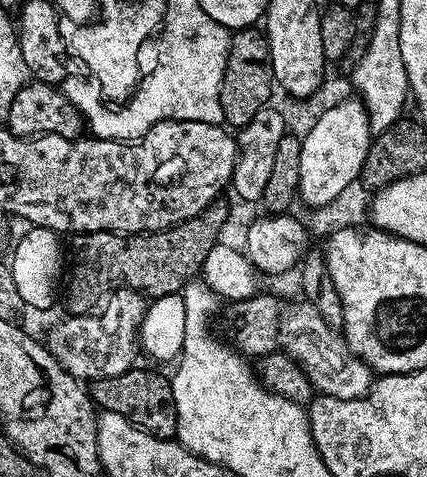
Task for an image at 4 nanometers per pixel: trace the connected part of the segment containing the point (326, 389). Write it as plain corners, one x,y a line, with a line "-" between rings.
292,301
280,312
278,347
310,377
313,388
321,395
342,401
357,399
368,393
374,382
374,372
348,348
343,334
328,326
318,309
307,301

